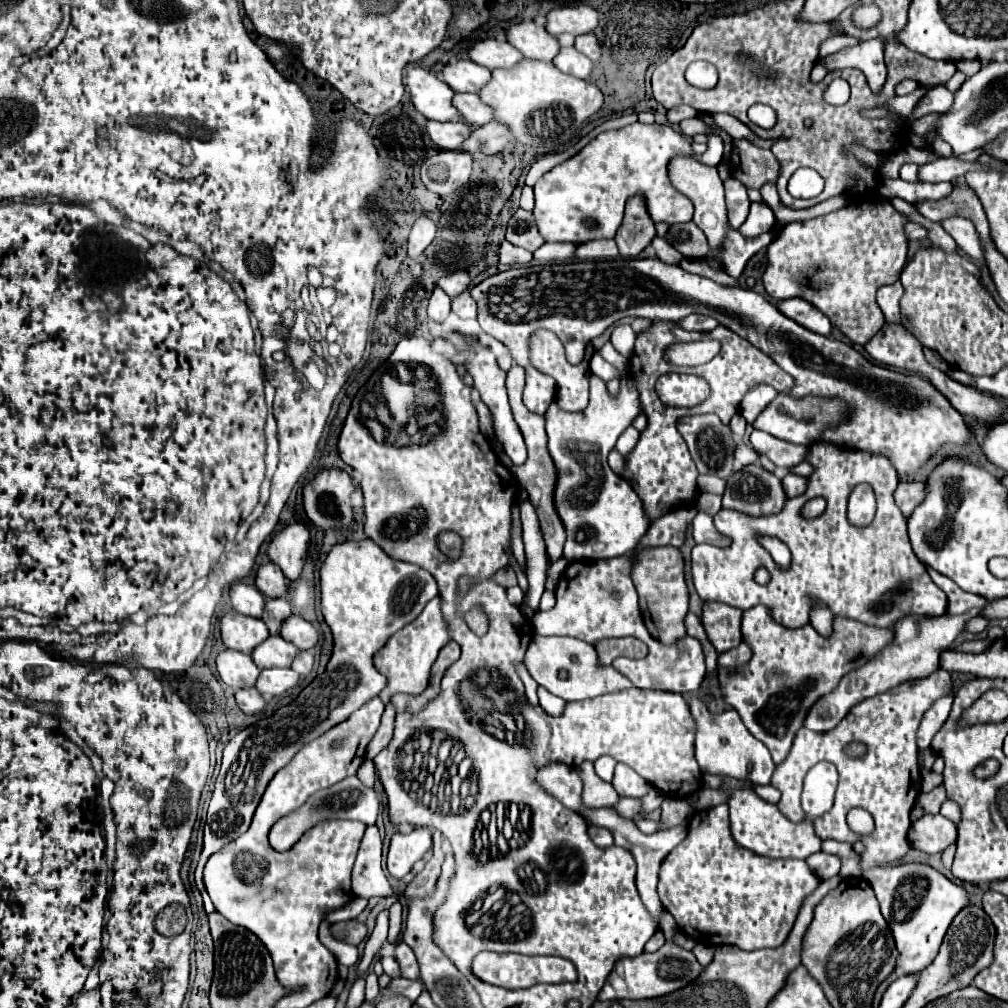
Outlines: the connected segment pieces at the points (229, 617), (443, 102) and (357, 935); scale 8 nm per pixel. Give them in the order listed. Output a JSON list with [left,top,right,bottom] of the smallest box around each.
[[220,612,270,654],[406,66,460,122],[332,920,368,946]]

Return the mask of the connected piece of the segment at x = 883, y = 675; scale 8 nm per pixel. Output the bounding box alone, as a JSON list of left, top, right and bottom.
[804,566,988,730]

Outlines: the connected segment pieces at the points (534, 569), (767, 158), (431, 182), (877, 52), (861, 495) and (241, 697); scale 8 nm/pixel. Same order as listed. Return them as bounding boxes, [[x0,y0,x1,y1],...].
[[520,498,546,590],[730,138,780,190],[422,152,472,196],[824,38,886,94],[848,484,876,526],[236,688,266,714]]

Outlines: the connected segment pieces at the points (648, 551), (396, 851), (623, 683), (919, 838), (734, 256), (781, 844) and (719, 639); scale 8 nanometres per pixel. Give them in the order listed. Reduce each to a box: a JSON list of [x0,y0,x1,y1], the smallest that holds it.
[[632,548,688,644],[388,828,432,878],[524,636,630,700],[910,814,956,854],[720,226,774,279],[720,776,820,860],[702,604,742,652]]

